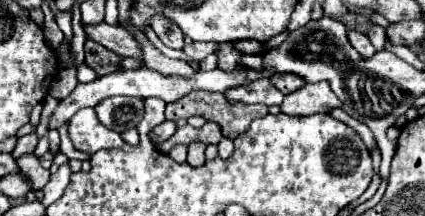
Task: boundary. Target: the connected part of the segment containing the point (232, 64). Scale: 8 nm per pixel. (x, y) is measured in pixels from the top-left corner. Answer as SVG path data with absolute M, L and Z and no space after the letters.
M220 43L218 49L214 51L214 55L218 57L218 69L220 69L220 71L246 75L248 67L240 63L240 59L244 57L244 53L238 51L238 49L234 47L234 43Z

